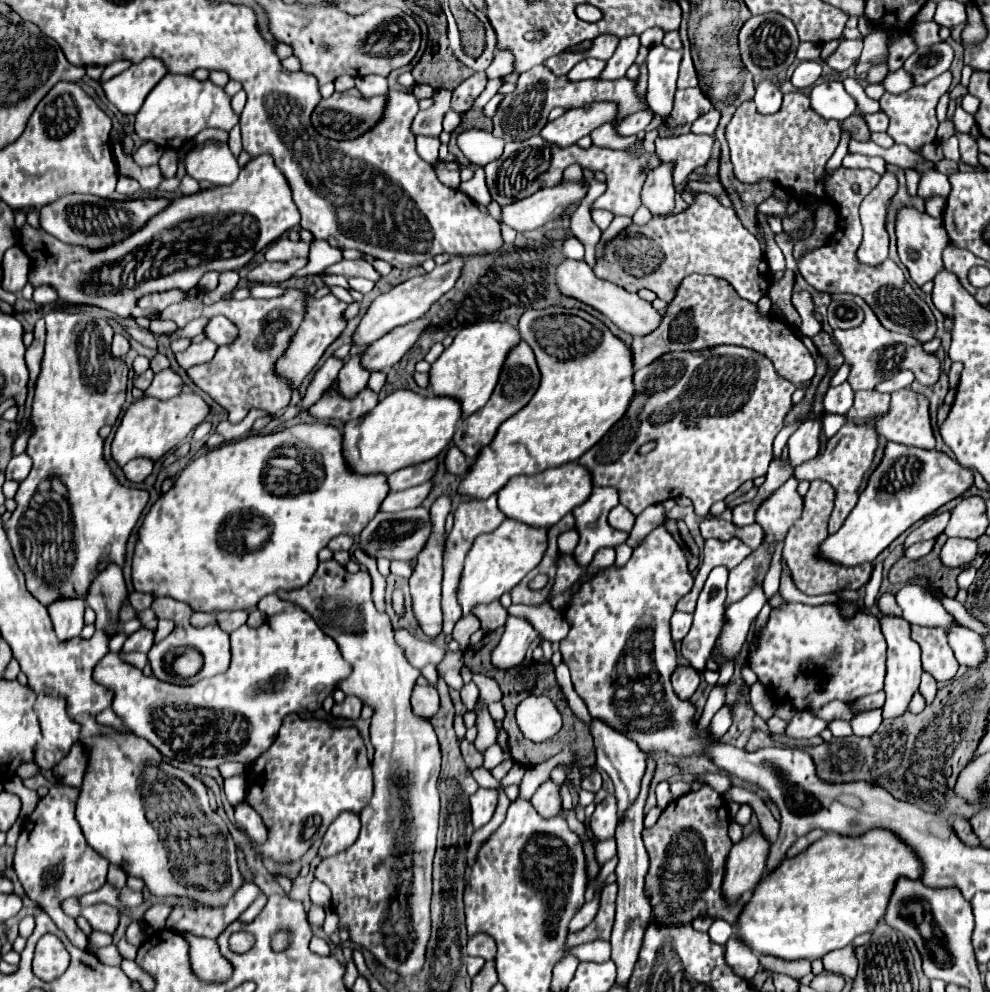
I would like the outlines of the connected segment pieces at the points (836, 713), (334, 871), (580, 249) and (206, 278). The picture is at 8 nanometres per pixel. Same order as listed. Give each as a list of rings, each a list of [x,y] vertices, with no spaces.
[[[834,700],[834,702],[824,704],[814,716],[818,716],[818,718],[846,718],[846,720],[850,720],[850,710],[848,710],[848,704]]]
[[[328,560],[328,562],[320,562],[318,564],[318,570],[316,574],[312,576],[312,580],[302,586],[302,588],[296,588],[296,590],[290,590],[290,592],[276,592],[280,596],[280,600],[286,600],[290,604],[294,604],[296,608],[304,610],[306,614],[310,614],[314,618],[314,622],[322,628],[322,632],[326,632],[328,636],[332,636],[344,656],[344,662],[348,666],[352,666],[352,674],[344,680],[338,682],[336,688],[342,688],[344,694],[352,694],[352,696],[360,696],[368,706],[374,708],[374,716],[372,716],[372,724],[370,724],[370,738],[372,738],[372,746],[374,746],[374,796],[370,800],[370,804],[360,812],[360,820],[362,820],[362,830],[360,830],[360,836],[358,840],[346,848],[344,852],[338,852],[336,856],[330,856],[330,858],[324,858],[320,862],[320,866],[316,868],[316,880],[328,884],[328,888],[332,890],[332,900],[338,900],[334,904],[334,912],[338,914],[340,918],[340,928],[348,928],[350,930],[350,940],[366,950],[370,950],[376,960],[380,960],[386,968],[398,972],[400,976],[410,976],[410,974],[416,974],[422,964],[424,964],[424,952],[426,952],[426,944],[428,944],[428,936],[430,936],[430,896],[432,896],[432,860],[434,860],[434,852],[436,852],[436,834],[438,834],[438,818],[440,818],[440,794],[438,794],[438,776],[440,776],[440,748],[438,748],[438,740],[436,740],[436,734],[432,732],[432,724],[422,718],[422,716],[416,716],[410,708],[410,694],[412,694],[412,688],[416,684],[416,678],[420,676],[420,670],[412,668],[410,662],[406,660],[404,656],[404,650],[394,642],[394,632],[392,632],[392,624],[390,624],[390,618],[388,614],[382,614],[374,608],[374,602],[372,602],[372,596],[370,596],[370,590],[372,590],[372,582],[370,582],[370,574],[366,570],[360,570],[356,574],[350,574],[346,572],[344,566],[340,566],[336,560]]]
[[[568,238],[566,242],[564,242],[564,256],[566,258],[576,258],[576,260],[582,260],[584,258],[584,246],[582,246],[582,242],[578,240],[578,238]]]
[[[206,272],[206,274],[200,278],[198,288],[200,288],[202,292],[210,292],[210,290],[214,290],[214,288],[218,286],[218,278],[220,278],[220,272]]]

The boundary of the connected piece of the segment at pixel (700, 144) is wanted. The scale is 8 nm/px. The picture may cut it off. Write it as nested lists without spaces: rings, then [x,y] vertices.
[[[684,134],[672,138],[656,138],[656,156],[660,160],[676,160],[674,182],[680,188],[688,174],[704,166],[710,158],[714,138],[706,134]]]

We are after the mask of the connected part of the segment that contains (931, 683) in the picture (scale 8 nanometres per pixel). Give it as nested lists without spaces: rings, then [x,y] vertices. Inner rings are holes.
[[[922,674],[922,684],[920,684],[920,694],[924,696],[924,700],[928,702],[928,704],[932,704],[932,700],[936,698],[936,690],[938,690],[938,686],[936,686],[936,680],[930,676],[930,674]]]

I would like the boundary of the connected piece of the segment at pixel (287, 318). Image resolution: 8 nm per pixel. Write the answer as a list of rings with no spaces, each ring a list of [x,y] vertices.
[[[288,290],[280,298],[270,298],[270,300],[260,300],[260,298],[246,298],[246,300],[220,300],[216,304],[206,305],[203,302],[189,302],[185,300],[178,304],[173,304],[164,309],[160,314],[152,310],[142,310],[135,307],[131,312],[131,317],[148,317],[150,319],[171,319],[175,321],[179,328],[184,327],[188,322],[199,317],[212,317],[216,315],[226,316],[240,328],[240,336],[236,338],[234,344],[220,346],[216,356],[200,366],[188,368],[188,376],[192,382],[204,390],[216,404],[228,410],[228,420],[240,422],[246,414],[248,408],[264,408],[272,416],[280,410],[284,410],[290,402],[288,388],[272,376],[272,360],[284,352],[284,344],[288,344],[288,336],[296,332],[300,326],[300,320],[304,318],[304,294],[298,290]]]

